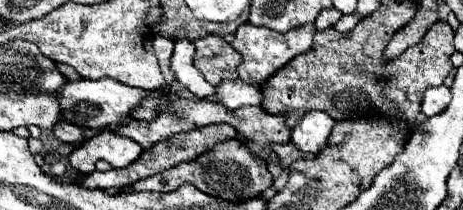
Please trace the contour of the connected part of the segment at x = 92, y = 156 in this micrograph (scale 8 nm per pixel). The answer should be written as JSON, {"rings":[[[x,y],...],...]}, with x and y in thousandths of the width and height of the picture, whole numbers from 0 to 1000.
{"rings":[[[218,624],[179,671],[149,729],[149,776],[162,814],[194,829],[214,757],[235,767],[244,795],[274,795],[305,738],[305,700],[283,662],[257,652],[244,624]]]}

